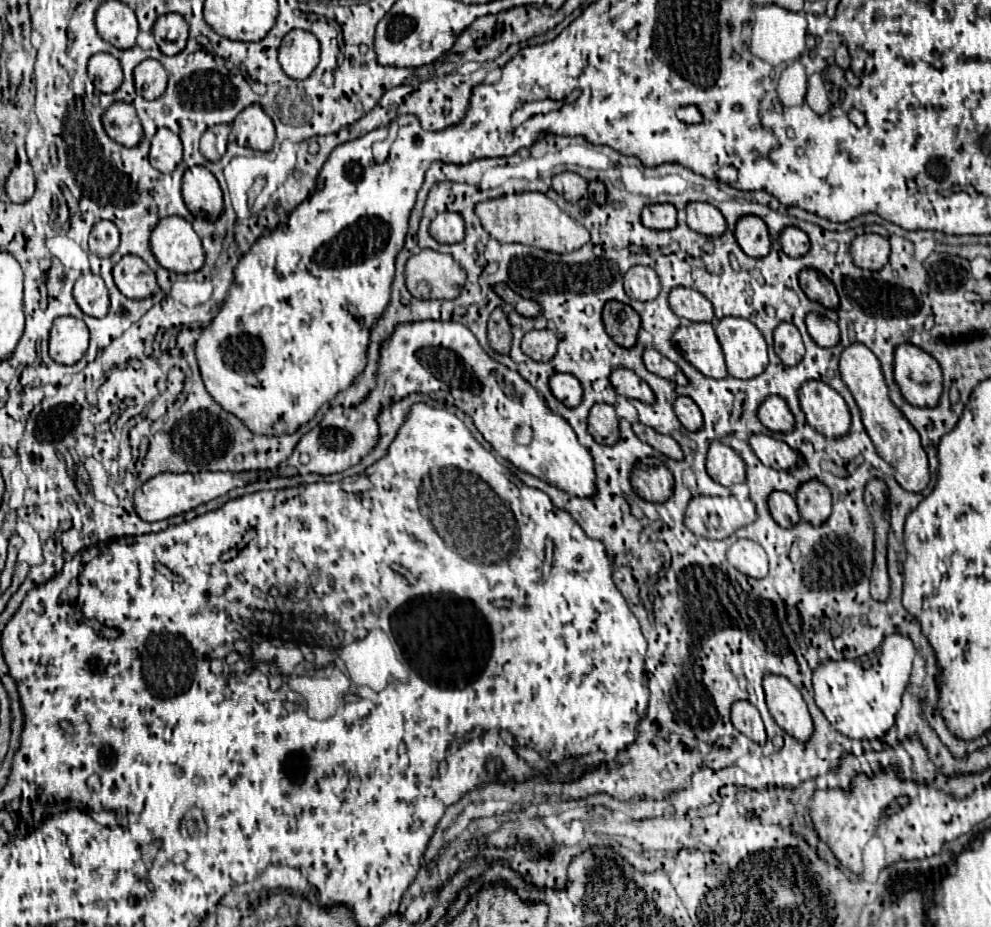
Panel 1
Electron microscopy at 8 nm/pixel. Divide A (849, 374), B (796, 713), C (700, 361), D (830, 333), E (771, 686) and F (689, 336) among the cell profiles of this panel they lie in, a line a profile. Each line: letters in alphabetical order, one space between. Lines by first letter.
A
B E
C F
D

